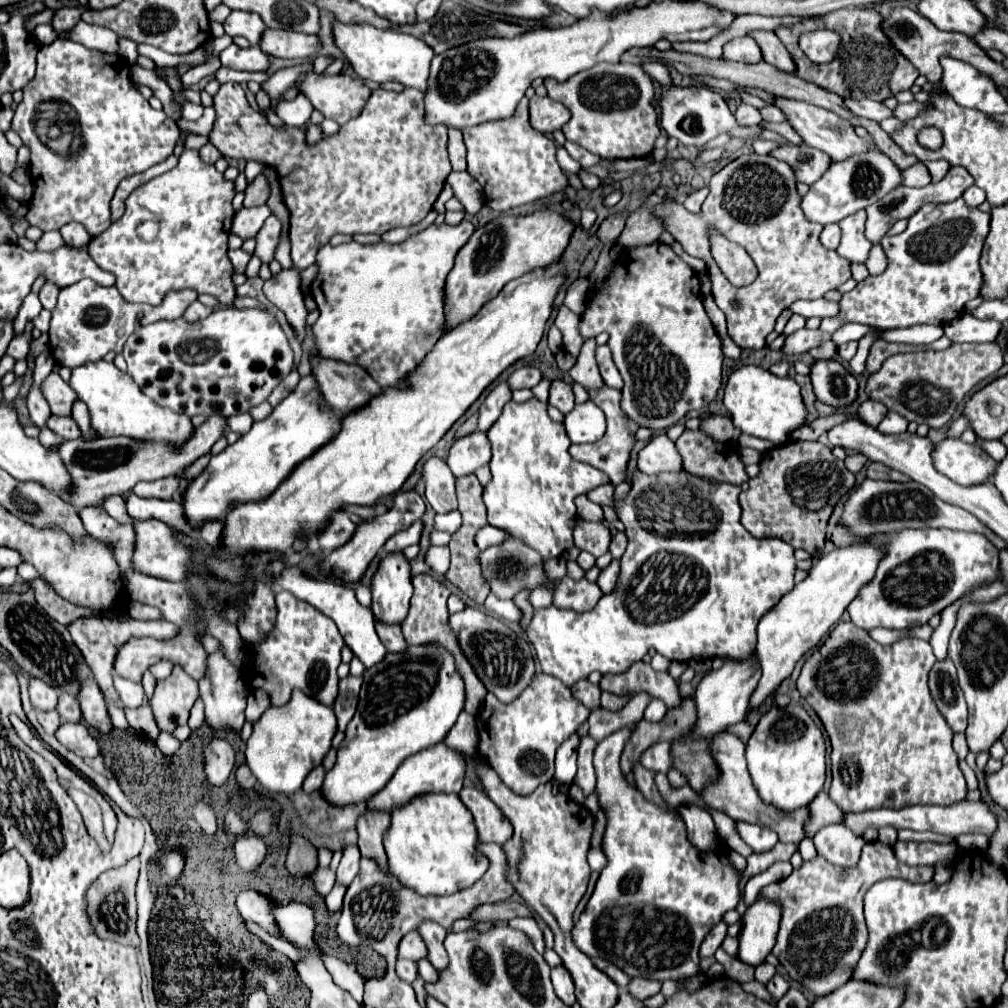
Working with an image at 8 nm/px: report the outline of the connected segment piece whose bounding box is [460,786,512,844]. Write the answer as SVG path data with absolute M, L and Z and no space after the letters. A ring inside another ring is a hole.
M462 788L460 798L464 806L472 812L474 824L478 830L478 840L480 842L496 842L504 844L512 836L510 820L502 816L498 806L478 788Z

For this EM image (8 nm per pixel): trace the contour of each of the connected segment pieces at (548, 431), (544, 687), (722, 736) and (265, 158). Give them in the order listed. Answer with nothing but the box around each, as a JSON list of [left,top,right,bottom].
[[484,398,610,560],[478,674,590,796],[700,730,808,844],[208,82,452,340]]

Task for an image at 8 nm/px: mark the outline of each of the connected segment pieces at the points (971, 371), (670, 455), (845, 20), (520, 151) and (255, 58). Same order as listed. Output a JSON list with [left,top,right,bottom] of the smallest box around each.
[[866,342,1002,428],[638,434,682,474],[776,8,918,100],[462,98,568,210],[220,44,270,72]]

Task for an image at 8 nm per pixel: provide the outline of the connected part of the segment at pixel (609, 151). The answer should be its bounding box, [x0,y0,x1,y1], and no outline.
[544,64,660,158]

